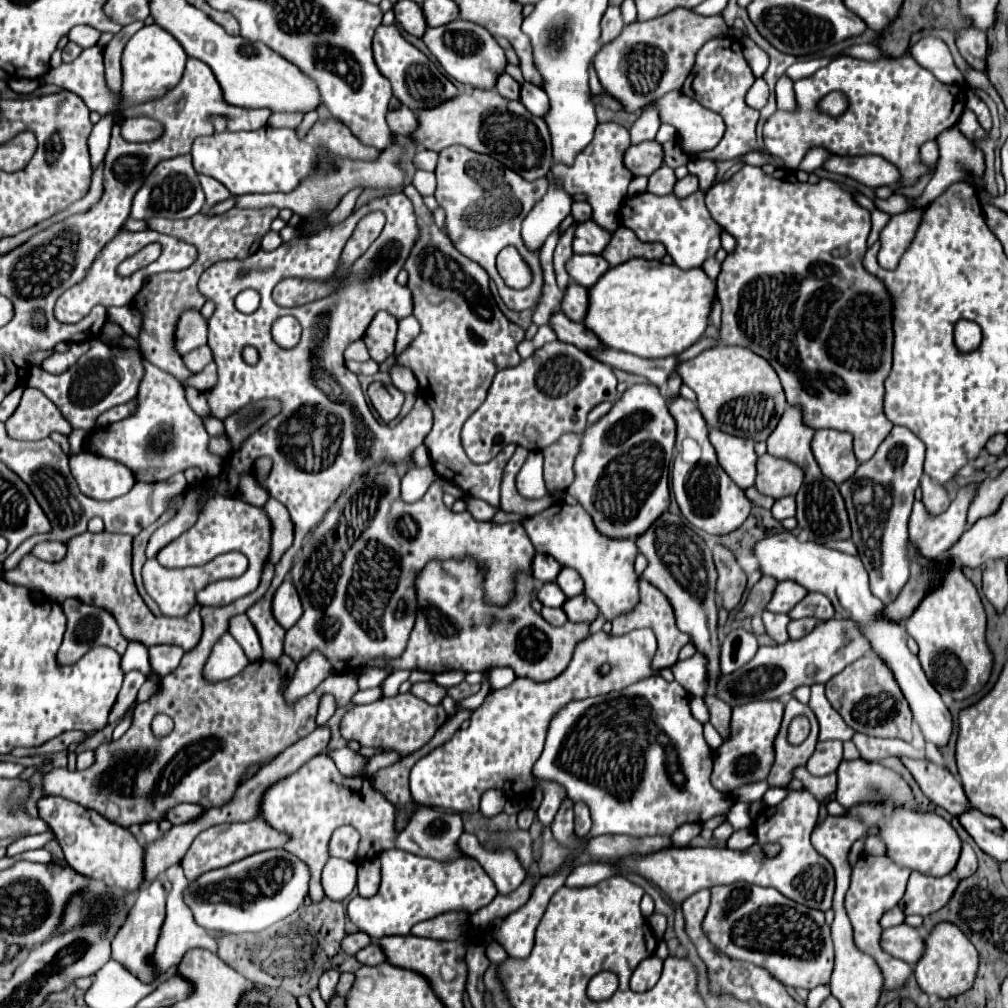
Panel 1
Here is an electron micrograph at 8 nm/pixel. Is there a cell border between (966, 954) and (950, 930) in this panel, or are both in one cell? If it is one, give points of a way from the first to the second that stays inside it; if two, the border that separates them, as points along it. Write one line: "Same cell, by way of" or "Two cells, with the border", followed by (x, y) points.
Same cell, by way of (960, 942)

